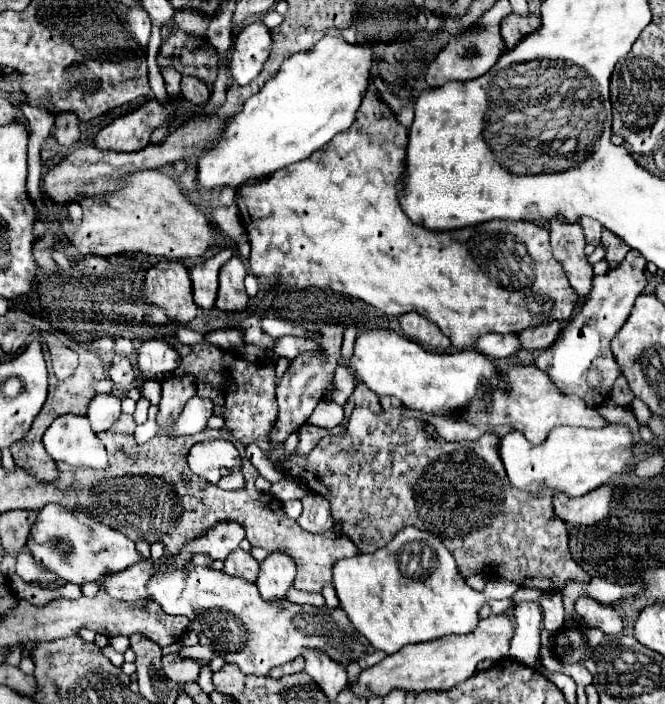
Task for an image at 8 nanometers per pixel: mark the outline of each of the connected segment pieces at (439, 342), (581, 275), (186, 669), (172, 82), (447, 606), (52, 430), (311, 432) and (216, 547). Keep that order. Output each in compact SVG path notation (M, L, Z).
M408 312L408 314L400 316L400 326L408 338L420 342L424 348L430 348L430 350L448 350L450 348L448 336L444 336L434 322L426 320L418 312Z
M562 218L550 220L550 242L554 258L558 258L568 274L568 280L578 296L586 296L592 284L592 266L584 256L586 238L578 222L566 222Z
M168 654L168 656L162 656L162 668L164 668L164 674L184 686L188 682L196 682L198 680L198 674L202 670L202 662L194 660L194 658L180 658L178 654Z
M162 68L162 76L164 76L164 82L166 82L168 94L178 94L180 92L182 74L178 70L174 70L174 68Z
M414 526L402 528L388 546L376 550L374 554L356 554L352 558L340 560L332 568L332 584L336 588L342 610L348 614L354 628L368 638L372 648L392 654L406 644L416 644L424 640L442 638L446 634L468 634L478 624L478 610L490 596L486 592L472 590L456 570L456 562L448 548L432 536Z
M60 416L50 424L42 436L44 448L52 460L70 464L74 468L104 468L106 448L96 438L86 416Z
M304 424L304 426L300 428L300 442L298 442L296 452L298 452L298 454L310 452L310 450L312 450L324 436L328 436L328 434L330 434L330 430L326 430L326 428L312 426L312 424Z
M232 520L216 522L210 528L210 532L206 532L204 536L198 536L190 544L186 544L178 554L168 556L166 564L170 568L186 568L186 564L190 564L196 554L206 554L214 560L224 560L230 554L230 550L238 548L238 544L242 540L244 540L242 524L232 522Z

